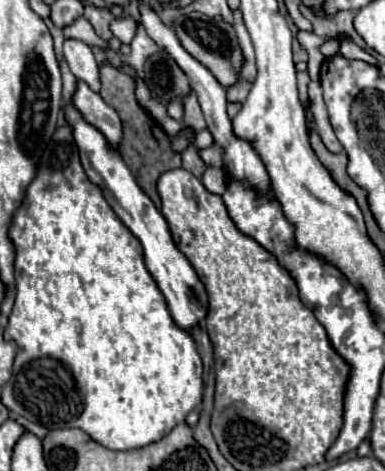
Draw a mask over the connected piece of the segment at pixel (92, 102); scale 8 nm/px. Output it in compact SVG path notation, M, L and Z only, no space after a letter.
M78 82L74 106L88 124L96 126L96 130L100 130L104 138L112 142L112 146L120 142L120 116L100 98L100 94L92 92L84 82Z

